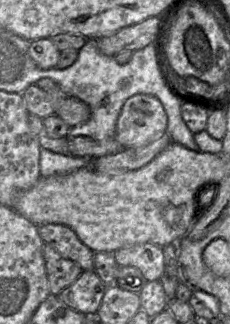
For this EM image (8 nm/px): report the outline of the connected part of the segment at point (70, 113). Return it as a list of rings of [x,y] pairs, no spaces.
[[[42,78],[35,84],[54,99],[54,114],[60,117],[70,127],[89,119],[89,106],[80,99],[64,93],[50,78]]]

